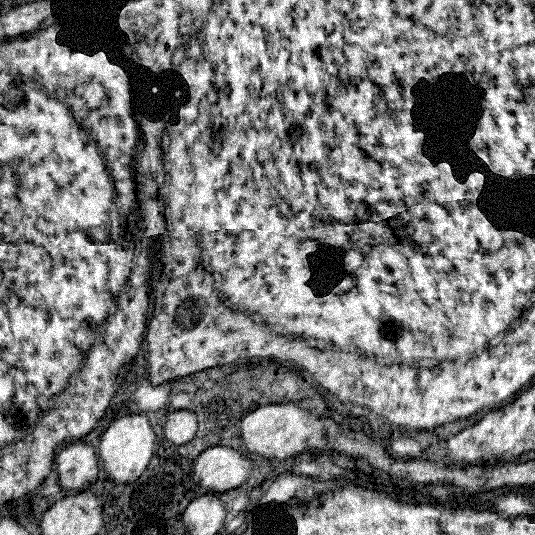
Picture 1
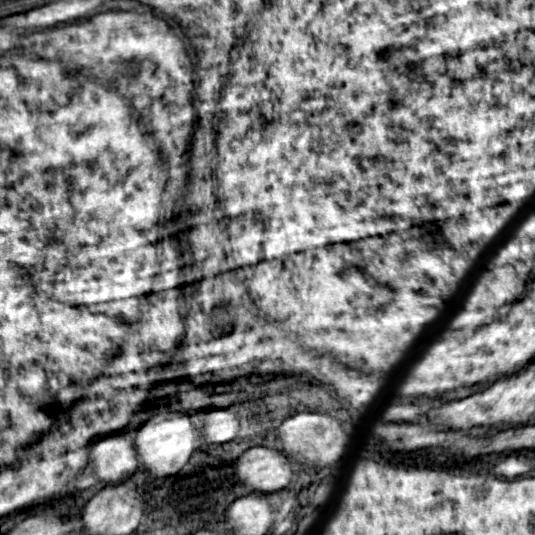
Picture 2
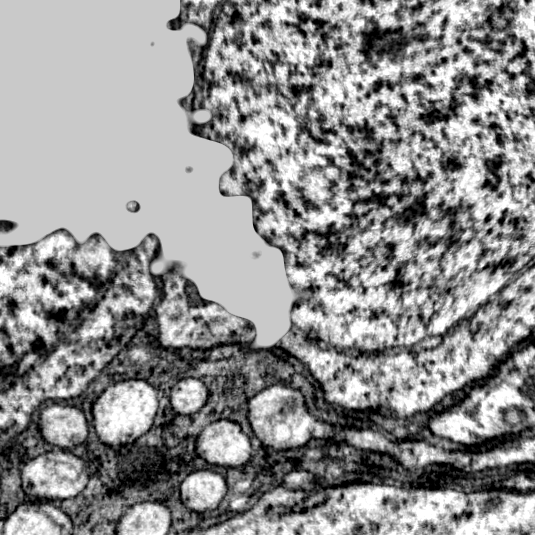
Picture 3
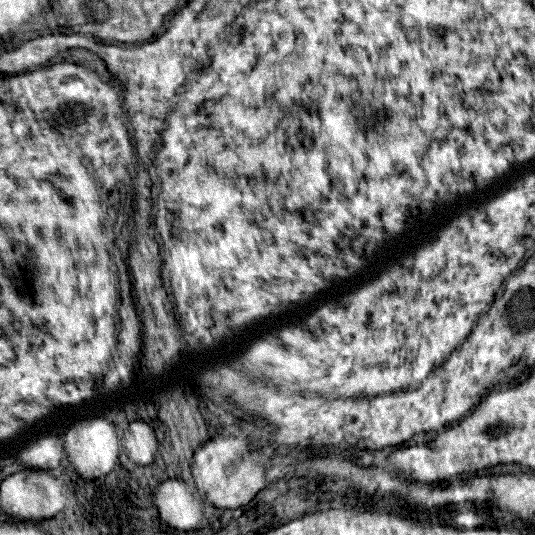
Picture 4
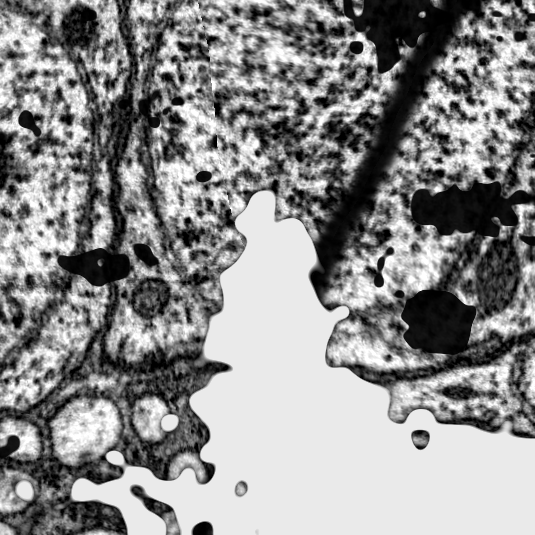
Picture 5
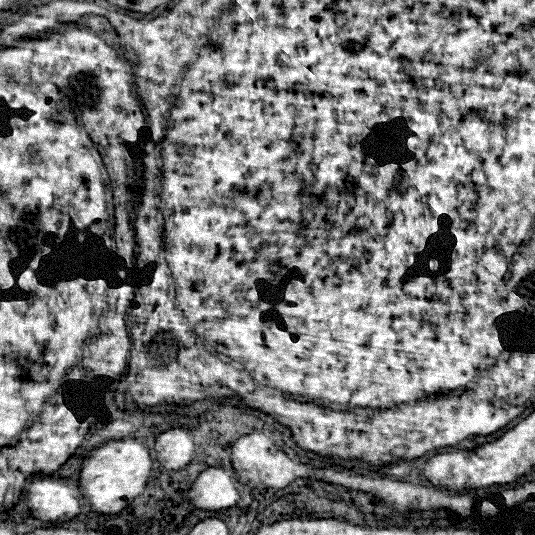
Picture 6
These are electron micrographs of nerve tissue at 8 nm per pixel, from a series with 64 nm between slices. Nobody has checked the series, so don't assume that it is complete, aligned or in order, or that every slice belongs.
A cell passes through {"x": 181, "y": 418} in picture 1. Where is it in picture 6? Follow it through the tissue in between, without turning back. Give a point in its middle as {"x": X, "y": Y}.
{"x": 174, "y": 448}

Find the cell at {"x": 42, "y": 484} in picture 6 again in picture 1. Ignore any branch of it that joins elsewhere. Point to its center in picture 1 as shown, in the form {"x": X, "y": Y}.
{"x": 78, "y": 466}

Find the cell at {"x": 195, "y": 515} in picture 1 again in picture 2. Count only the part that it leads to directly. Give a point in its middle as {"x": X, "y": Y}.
{"x": 249, "y": 517}

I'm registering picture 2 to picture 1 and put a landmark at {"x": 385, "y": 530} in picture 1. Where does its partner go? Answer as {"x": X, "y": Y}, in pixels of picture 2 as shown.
{"x": 380, "y": 492}

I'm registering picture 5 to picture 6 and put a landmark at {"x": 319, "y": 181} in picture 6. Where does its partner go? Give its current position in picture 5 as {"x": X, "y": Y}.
{"x": 303, "y": 122}

